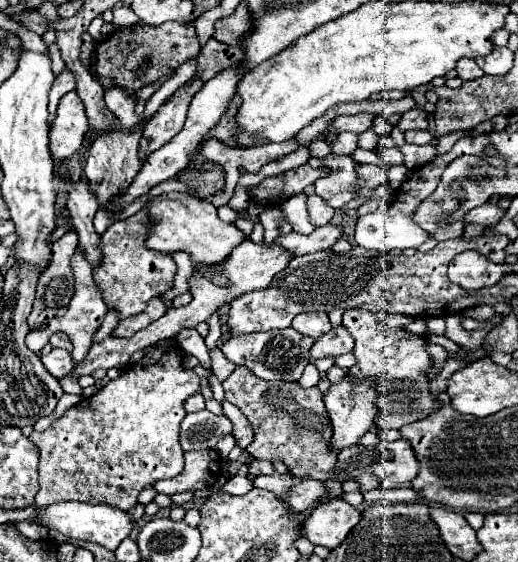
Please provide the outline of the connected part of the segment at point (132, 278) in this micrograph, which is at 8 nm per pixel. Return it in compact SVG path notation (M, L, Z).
M145 207L133 217L115 221L101 235L103 263L93 271L93 279L97 287L103 291L105 303L113 305L119 311L121 319L141 313L149 299L167 293L173 285L173 277L177 271L173 257L147 249L145 245L147 237L149 237L149 211Z

